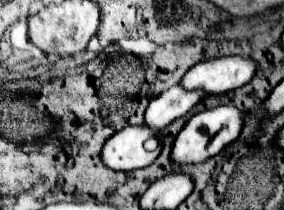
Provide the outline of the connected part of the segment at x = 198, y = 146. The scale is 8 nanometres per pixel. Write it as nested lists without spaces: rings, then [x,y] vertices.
[[[217,106],[213,110],[199,112],[177,134],[169,158],[171,158],[171,162],[175,162],[179,166],[205,162],[207,158],[213,158],[215,154],[219,154],[227,144],[237,140],[237,136],[241,134],[241,128],[243,128],[243,118],[235,106]]]

